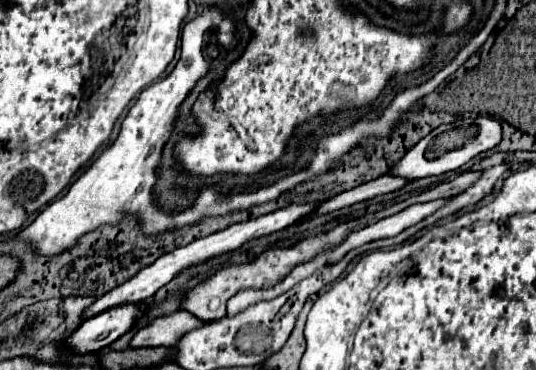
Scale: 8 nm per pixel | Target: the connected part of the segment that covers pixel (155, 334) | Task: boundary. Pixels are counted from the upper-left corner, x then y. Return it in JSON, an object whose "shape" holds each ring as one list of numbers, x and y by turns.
{"shape":[[174,312,164,318,156,318,150,326,136,332,130,346,174,346,188,332,204,326,206,322,190,316,190,312]]}

